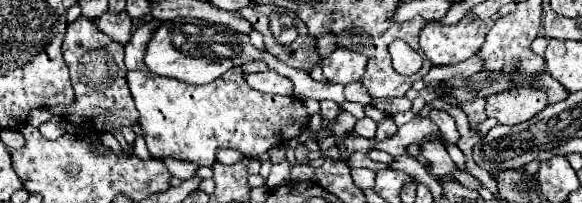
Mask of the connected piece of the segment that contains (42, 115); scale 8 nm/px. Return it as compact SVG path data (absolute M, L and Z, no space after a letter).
M34 108L32 110L32 114L28 114L28 124L32 124L32 126L40 126L42 122L46 122L48 118L50 118L52 114L48 112L48 108Z

